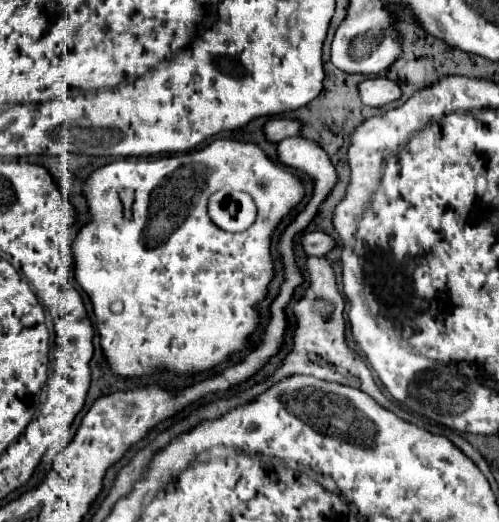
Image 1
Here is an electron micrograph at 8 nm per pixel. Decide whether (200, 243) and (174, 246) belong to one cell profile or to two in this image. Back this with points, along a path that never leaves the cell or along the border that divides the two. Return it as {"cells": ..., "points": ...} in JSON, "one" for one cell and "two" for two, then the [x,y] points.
{"cells":"one","points":[[192,228]]}

